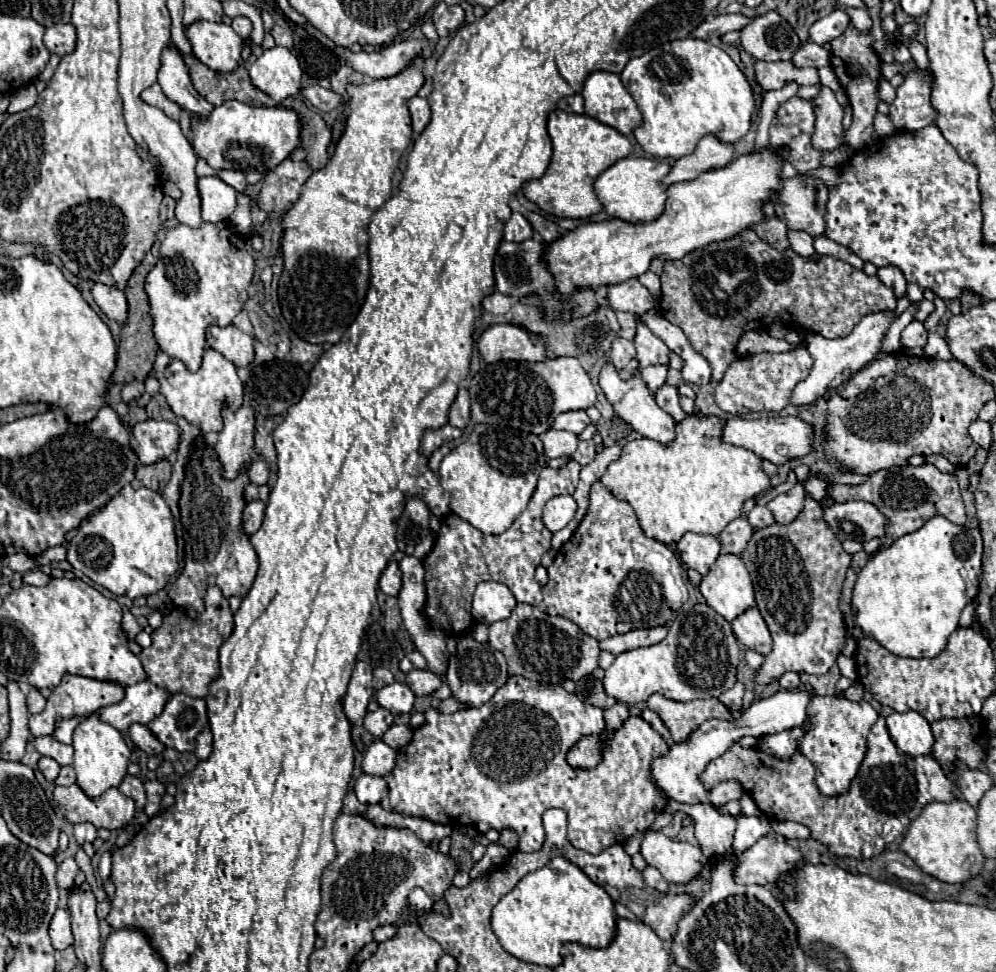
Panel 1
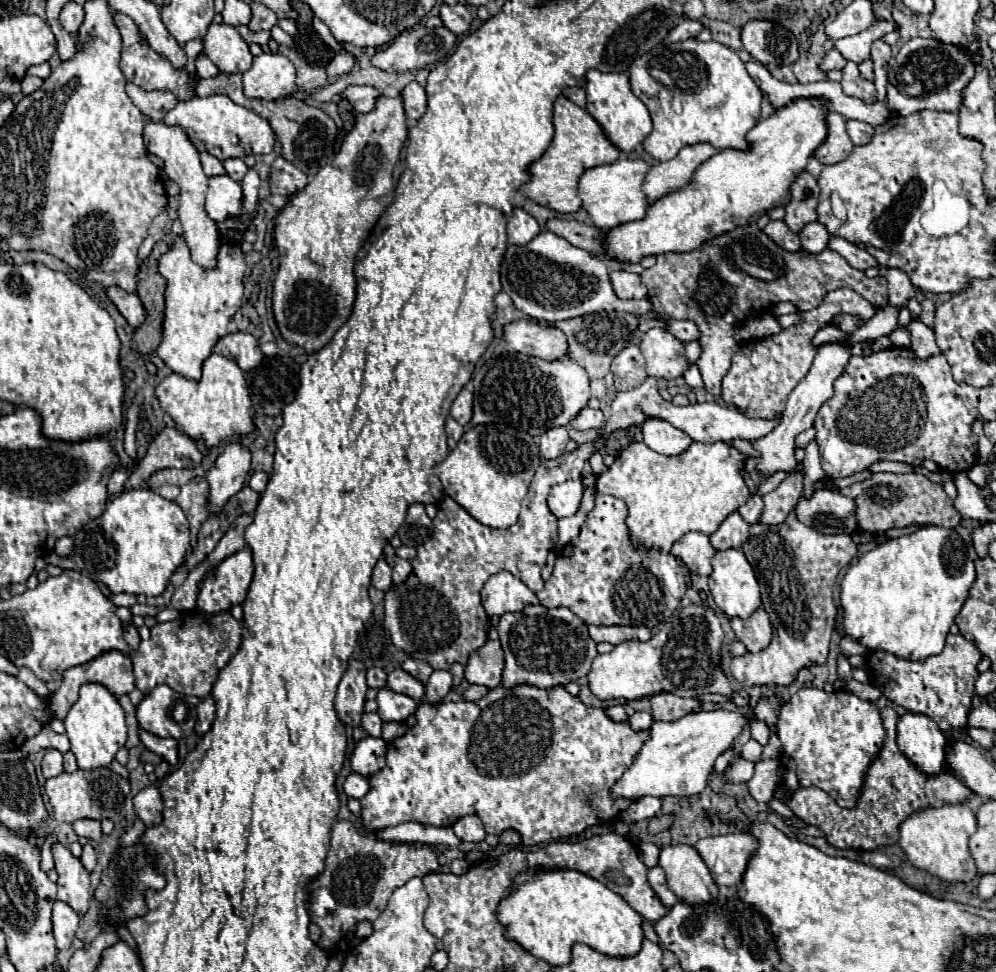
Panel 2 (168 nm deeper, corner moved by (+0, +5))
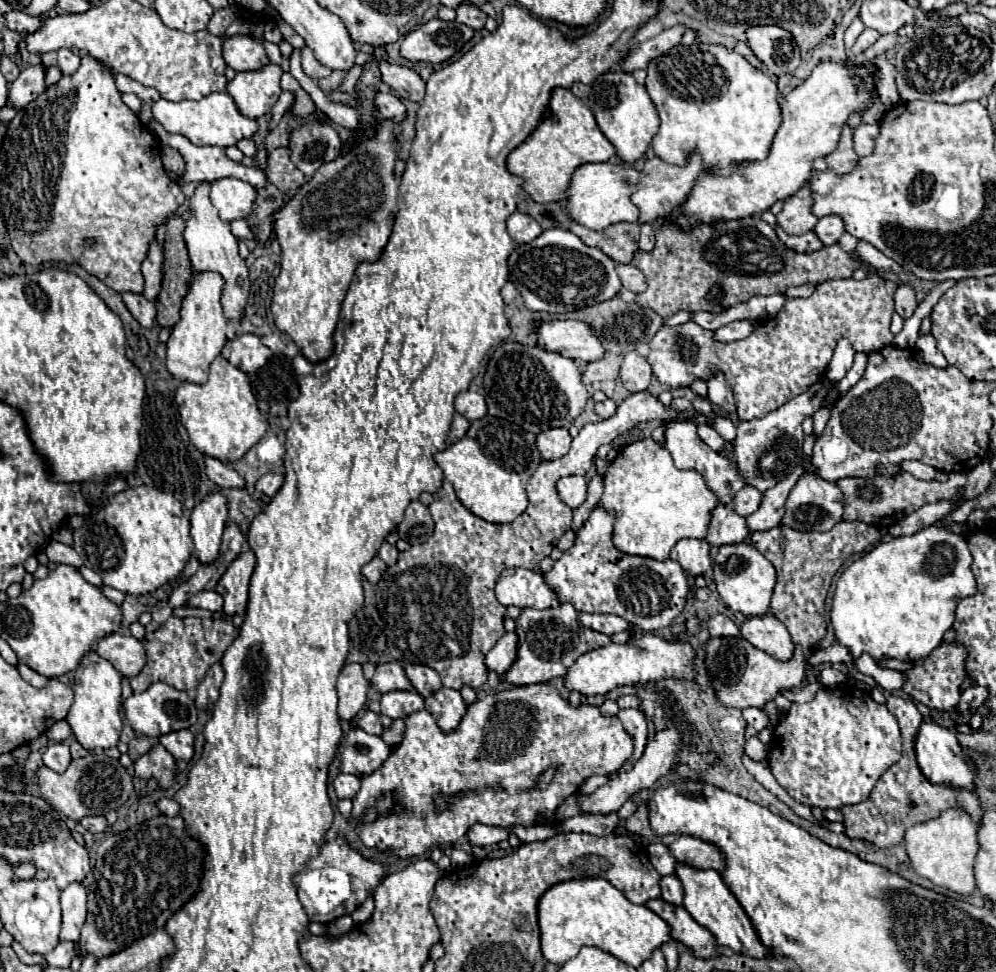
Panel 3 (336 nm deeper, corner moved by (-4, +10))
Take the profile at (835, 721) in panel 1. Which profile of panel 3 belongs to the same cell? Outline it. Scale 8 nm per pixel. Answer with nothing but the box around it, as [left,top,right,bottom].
[769,684,901,810]

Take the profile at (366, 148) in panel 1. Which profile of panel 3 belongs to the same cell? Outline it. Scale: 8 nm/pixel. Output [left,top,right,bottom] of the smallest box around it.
[271,118,401,362]

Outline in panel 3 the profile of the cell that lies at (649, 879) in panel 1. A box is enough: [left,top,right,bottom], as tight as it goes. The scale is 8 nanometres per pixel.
[659,874,683,906]

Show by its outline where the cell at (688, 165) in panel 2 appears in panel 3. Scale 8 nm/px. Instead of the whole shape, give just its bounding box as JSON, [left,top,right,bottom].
[633,152,703,224]

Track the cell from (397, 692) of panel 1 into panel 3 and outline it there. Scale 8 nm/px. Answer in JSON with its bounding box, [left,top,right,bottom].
[381,690,423,720]

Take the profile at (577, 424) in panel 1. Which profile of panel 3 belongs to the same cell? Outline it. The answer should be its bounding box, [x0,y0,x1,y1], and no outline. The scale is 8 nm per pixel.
[595,400,615,418]

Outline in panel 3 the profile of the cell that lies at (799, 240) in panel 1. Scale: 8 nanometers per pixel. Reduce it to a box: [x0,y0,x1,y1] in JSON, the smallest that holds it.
[815,216,845,246]

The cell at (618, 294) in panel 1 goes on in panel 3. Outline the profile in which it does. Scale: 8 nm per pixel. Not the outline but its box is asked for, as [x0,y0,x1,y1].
[617,264,647,294]

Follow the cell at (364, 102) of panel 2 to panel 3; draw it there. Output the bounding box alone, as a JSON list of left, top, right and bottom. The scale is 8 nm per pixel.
[375,92,405,122]

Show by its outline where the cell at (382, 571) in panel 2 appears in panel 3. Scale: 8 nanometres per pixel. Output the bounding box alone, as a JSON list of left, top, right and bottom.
[363,558,387,584]

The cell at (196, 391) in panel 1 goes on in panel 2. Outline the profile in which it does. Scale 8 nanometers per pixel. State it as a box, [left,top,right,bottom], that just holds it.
[155,353,255,449]

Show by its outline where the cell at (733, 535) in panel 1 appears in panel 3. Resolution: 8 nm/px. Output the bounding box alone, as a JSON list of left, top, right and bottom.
[707,504,749,546]

